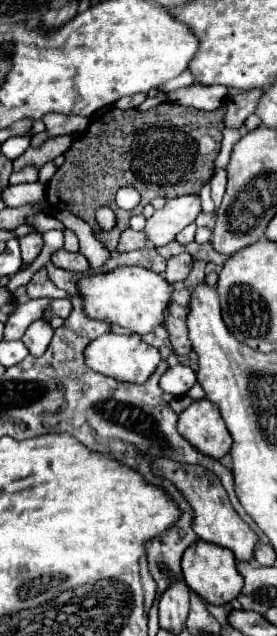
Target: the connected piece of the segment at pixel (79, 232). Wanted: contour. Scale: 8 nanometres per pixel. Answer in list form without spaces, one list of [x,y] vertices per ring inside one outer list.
[[[59,211],[55,217],[57,217],[67,229],[71,229],[71,231],[77,235],[77,239],[79,239],[79,253],[89,261],[91,269],[99,269],[99,267],[109,259],[109,251],[105,249],[105,245],[103,245],[101,241],[97,241],[97,239],[93,237],[91,227],[89,227],[83,219],[71,215],[69,211]]]

